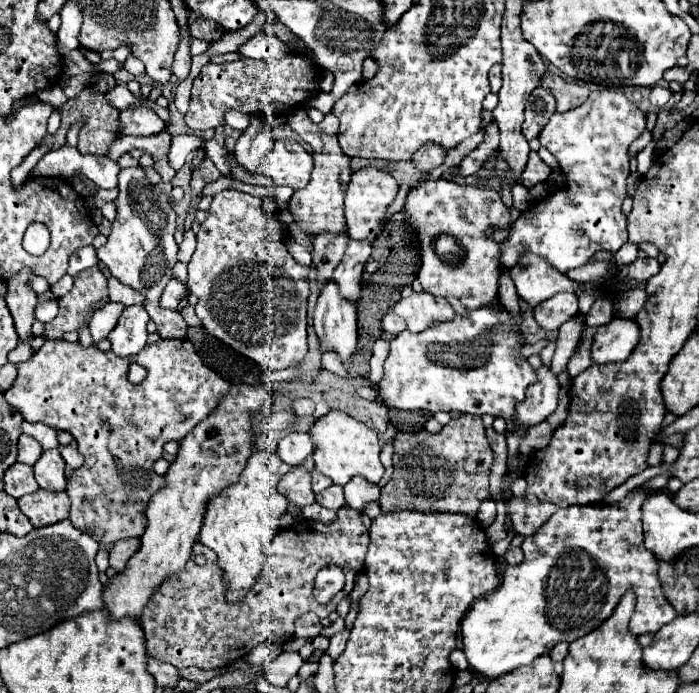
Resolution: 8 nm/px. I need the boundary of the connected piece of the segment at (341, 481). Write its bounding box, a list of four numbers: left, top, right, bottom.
[308,409,384,485]

